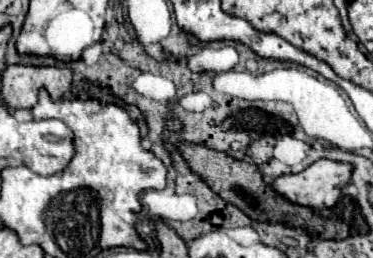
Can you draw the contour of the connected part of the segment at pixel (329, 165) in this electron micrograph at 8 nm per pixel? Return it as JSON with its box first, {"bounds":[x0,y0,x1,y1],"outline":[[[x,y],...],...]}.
{"bounds":[271,159,351,211],"outline":[[[319,159],[297,175],[277,177],[271,187],[295,205],[321,211],[333,207],[339,201],[341,187],[347,185],[349,177],[351,177],[349,165],[329,159]]]}

